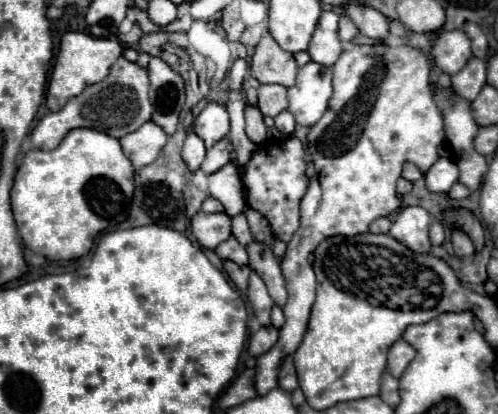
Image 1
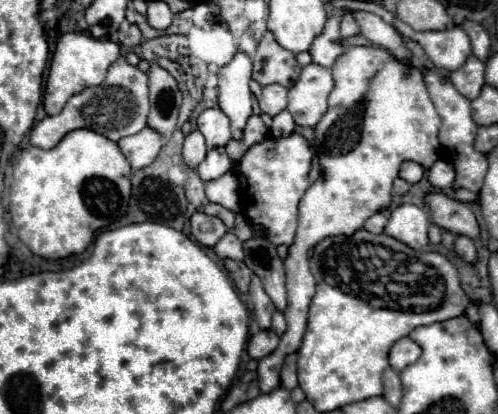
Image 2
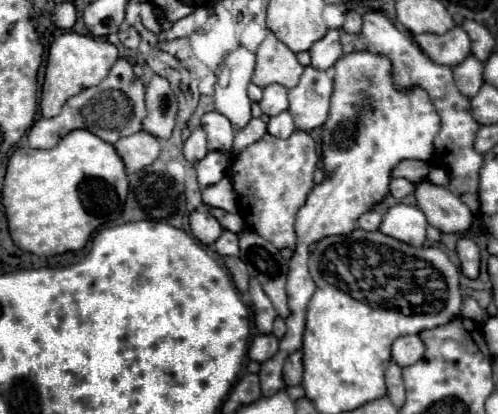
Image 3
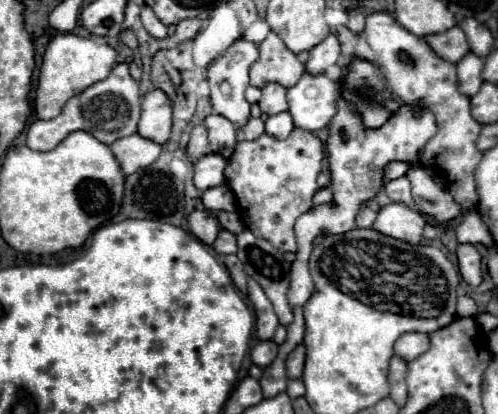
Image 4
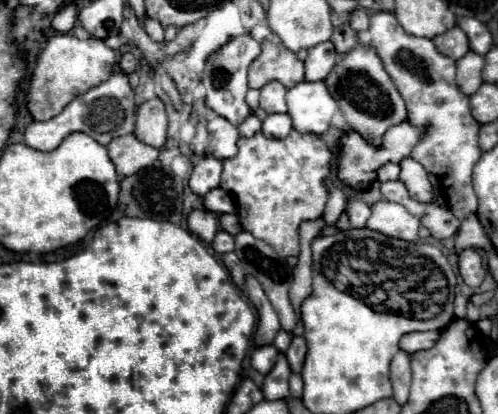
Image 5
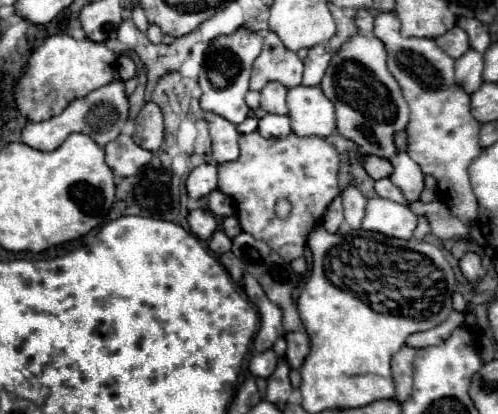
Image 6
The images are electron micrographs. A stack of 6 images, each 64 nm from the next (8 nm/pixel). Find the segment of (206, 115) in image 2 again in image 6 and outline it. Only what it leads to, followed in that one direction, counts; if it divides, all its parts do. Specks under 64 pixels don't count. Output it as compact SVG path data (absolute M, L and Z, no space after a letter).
M216 116L210 122L210 138L212 138L212 158L222 162L232 162L238 158L238 132L232 122L222 116Z

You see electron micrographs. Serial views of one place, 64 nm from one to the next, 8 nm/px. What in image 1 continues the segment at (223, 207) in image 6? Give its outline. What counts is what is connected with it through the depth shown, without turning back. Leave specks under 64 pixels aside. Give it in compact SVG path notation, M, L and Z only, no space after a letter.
M228 162L224 168L216 170L212 176L208 176L208 188L210 196L220 200L224 204L224 210L230 218L242 212L244 200L242 200L242 184L238 178L238 170L232 162Z

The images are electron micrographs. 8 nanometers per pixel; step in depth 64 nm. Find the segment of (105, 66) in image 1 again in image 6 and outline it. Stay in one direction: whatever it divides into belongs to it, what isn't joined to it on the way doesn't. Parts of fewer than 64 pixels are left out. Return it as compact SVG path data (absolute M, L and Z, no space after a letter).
M54 34L32 52L28 68L14 88L14 100L18 104L18 110L28 120L50 120L52 116L58 116L74 98L82 98L92 90L112 82L114 66L116 54L104 44L96 44L88 38L76 40L68 34Z

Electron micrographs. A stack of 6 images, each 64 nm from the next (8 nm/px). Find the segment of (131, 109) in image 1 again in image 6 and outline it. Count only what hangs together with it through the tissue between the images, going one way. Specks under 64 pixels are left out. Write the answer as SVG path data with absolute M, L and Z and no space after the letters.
M112 80L110 84L90 92L88 96L72 100L64 108L64 112L58 116L44 122L28 122L22 130L22 142L36 150L56 150L70 134L82 132L82 134L88 134L98 146L106 146L110 140L118 138L118 134L122 132L122 126L128 120L128 110L130 110L130 104L128 104L124 82Z

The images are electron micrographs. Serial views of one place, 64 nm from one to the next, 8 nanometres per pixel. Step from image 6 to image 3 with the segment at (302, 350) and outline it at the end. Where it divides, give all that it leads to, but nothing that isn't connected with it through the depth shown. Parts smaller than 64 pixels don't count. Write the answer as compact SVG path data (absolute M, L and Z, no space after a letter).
M296 350L284 362L284 382L286 382L286 388L300 384L300 378L302 378L302 352Z

